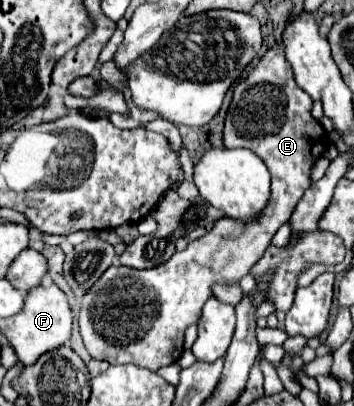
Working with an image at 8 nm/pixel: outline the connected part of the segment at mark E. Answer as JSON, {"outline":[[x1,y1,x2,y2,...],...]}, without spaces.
{"outline":[[276,46,266,50,256,68,236,84,232,102,226,114,224,122,224,146,226,148,248,148,254,154,258,154,264,164,268,166,272,174,272,198,266,206,260,220,252,224,240,224,232,218,220,218,210,232,206,232,202,238,192,240,186,250,176,252,168,262,148,268,148,270,136,270,122,264,112,264,100,280,82,296,80,306,80,334,84,340,86,350,96,360,106,360,110,364,138,364,152,372,156,372,162,366,168,366,176,362,182,354,184,346,184,332,190,324,198,322,202,306,212,296,214,284,238,284,242,276,246,276,252,266,262,258,264,250,270,246,270,238,276,234,276,230,286,224,300,202,304,190,310,186,310,168,312,164,322,156,322,152,328,146,328,136,324,136,324,128,320,122,316,122,310,114,312,110,312,98,298,88,292,66,288,64,284,56,284,48]]}

